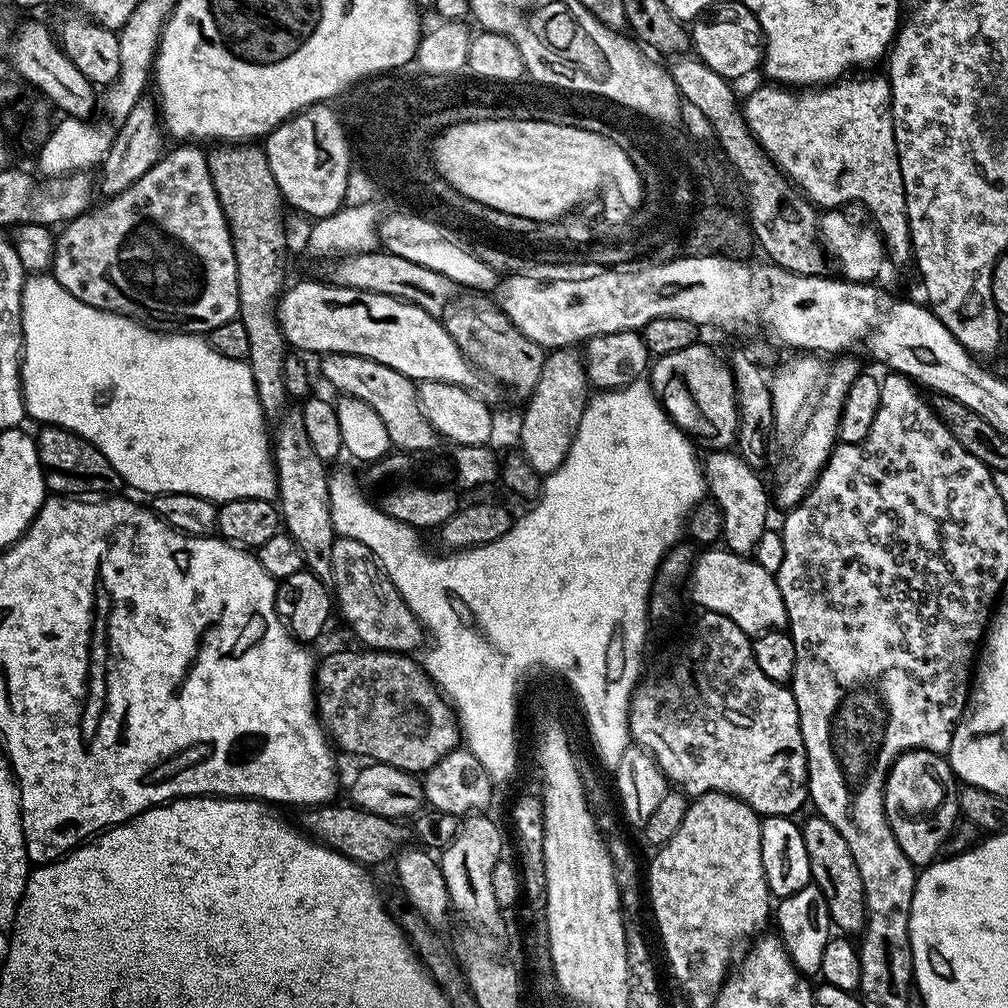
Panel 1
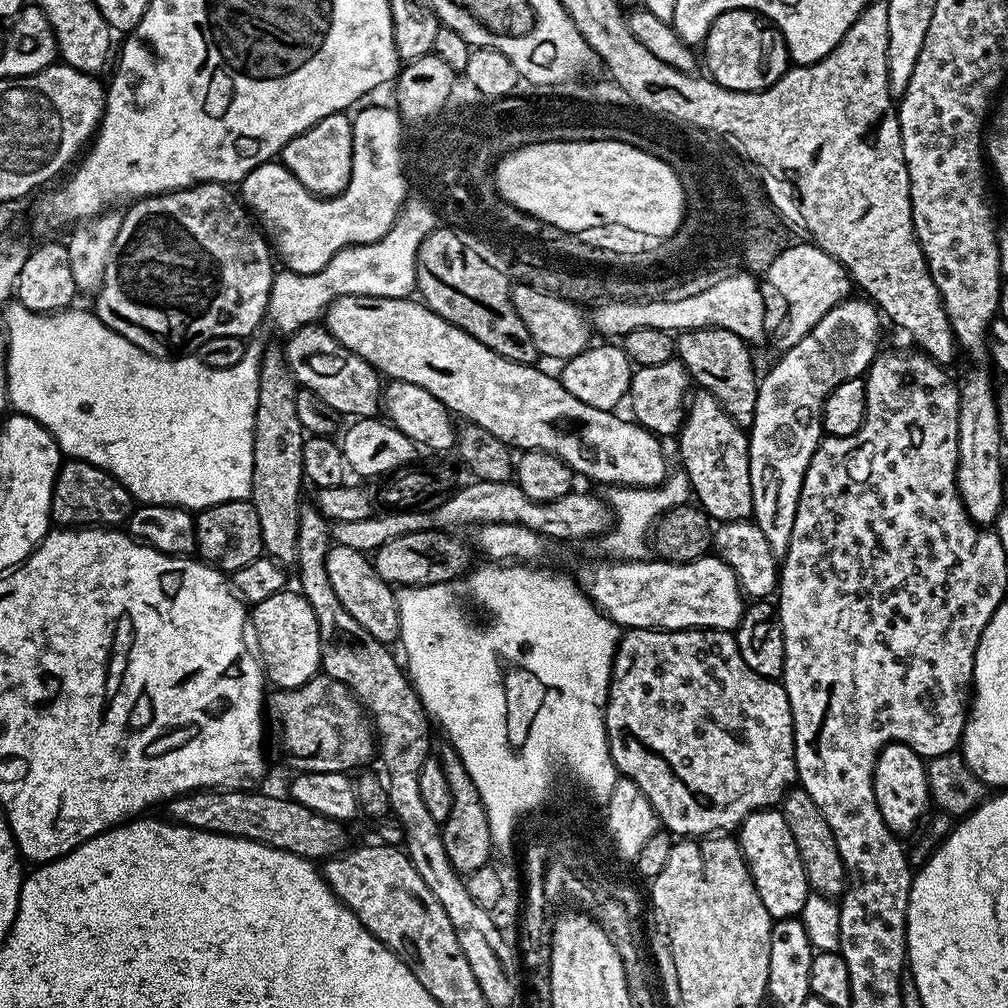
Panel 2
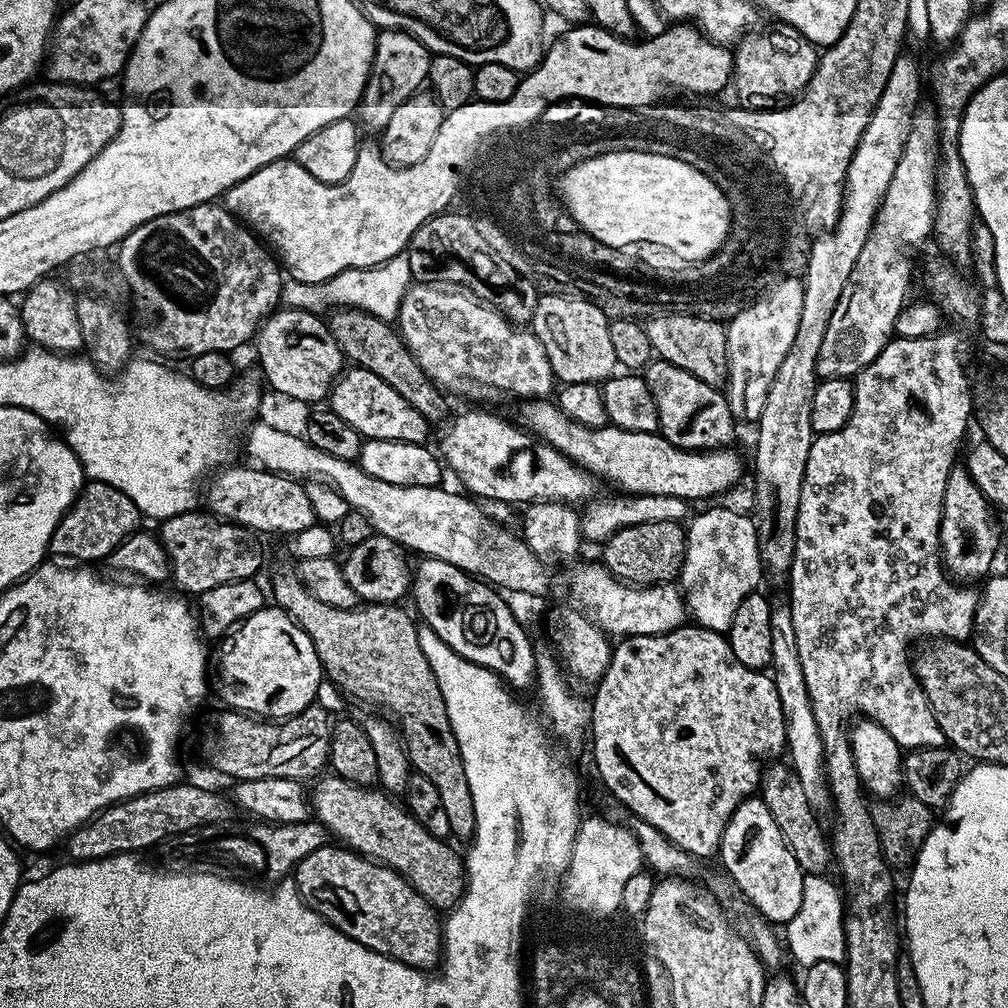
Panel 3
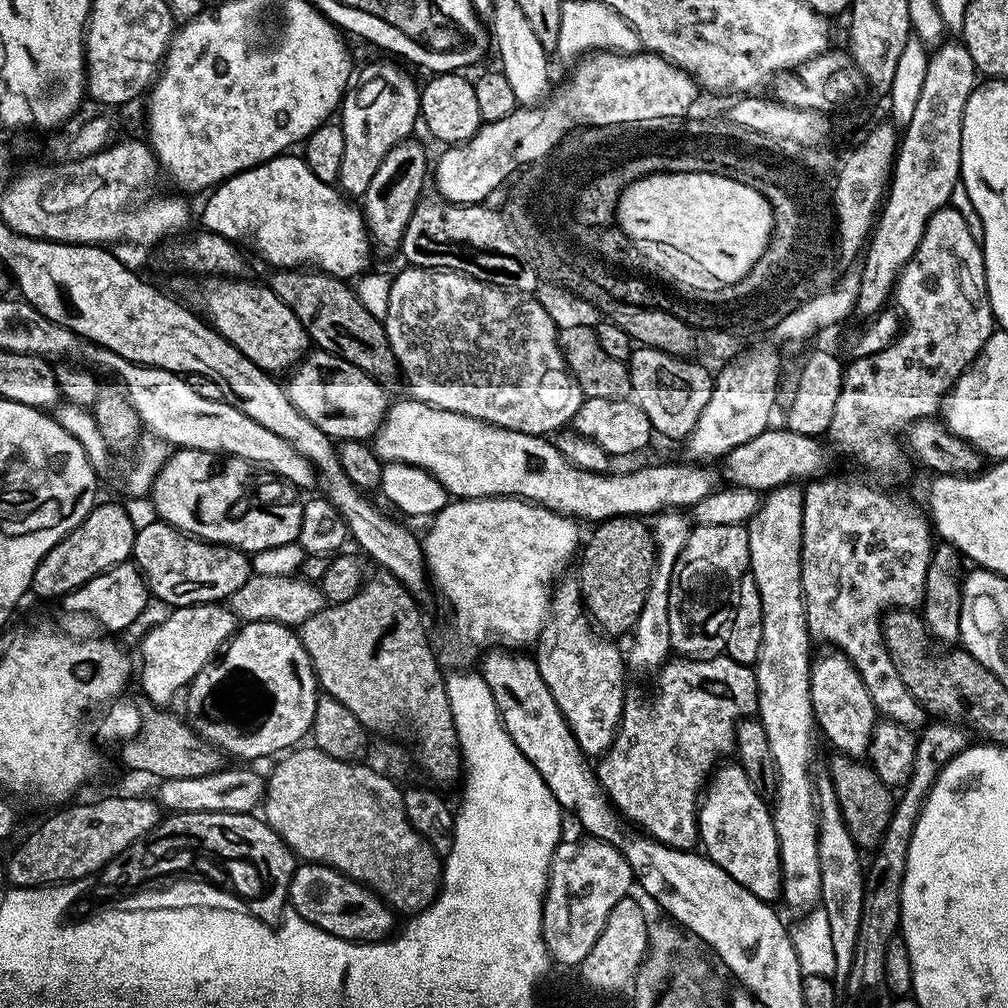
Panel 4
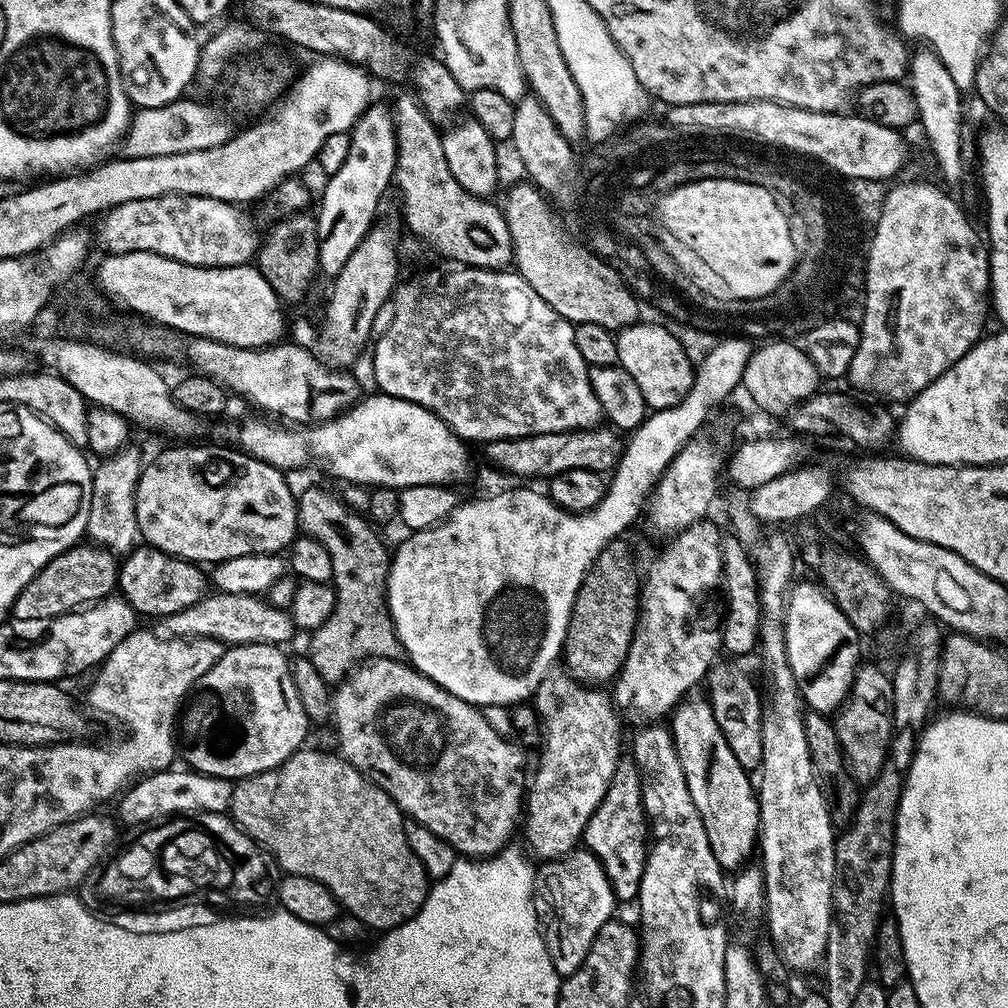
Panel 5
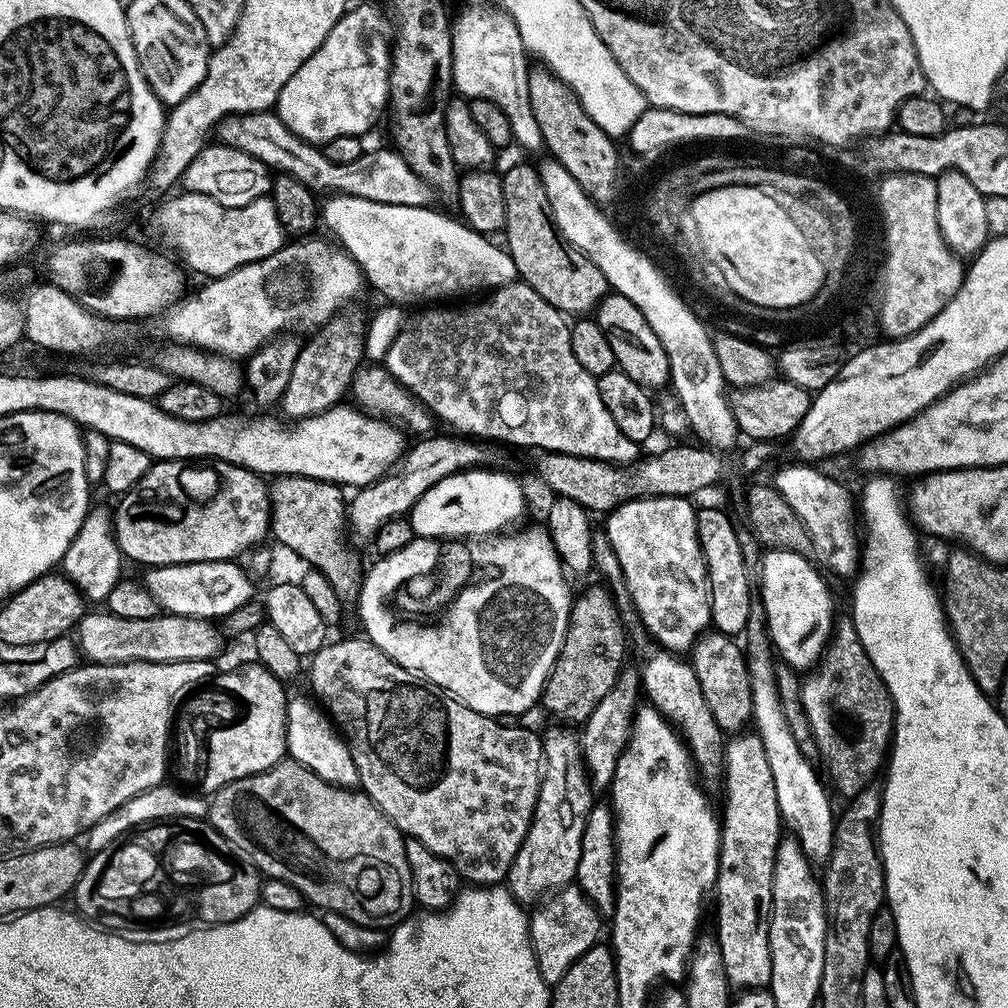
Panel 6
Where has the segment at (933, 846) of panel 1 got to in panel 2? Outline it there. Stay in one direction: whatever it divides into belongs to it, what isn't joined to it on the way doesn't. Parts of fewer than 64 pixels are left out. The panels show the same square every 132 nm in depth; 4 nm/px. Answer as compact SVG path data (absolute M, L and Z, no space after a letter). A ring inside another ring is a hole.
M909 744L886 745L876 759L872 785L874 798L878 802L878 810L888 829L897 834L912 831L915 833L918 825L925 819L932 799L932 794L928 789L925 757L919 756Z

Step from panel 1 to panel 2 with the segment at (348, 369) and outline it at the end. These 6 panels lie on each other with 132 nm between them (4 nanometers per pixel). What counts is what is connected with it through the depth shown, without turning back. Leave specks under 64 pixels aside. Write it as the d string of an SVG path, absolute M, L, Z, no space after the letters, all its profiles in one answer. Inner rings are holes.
M300 326L287 337L288 348L283 349L287 368L293 381L308 388L341 417L372 418L382 408L382 377L358 354L346 350L323 326Z

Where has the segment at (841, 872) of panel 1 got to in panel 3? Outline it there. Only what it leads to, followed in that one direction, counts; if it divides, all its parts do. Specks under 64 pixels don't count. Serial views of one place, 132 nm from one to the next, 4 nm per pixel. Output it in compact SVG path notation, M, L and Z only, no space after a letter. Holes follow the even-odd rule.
M772 762L760 773L759 799L764 801L766 810L774 817L778 830L782 830L782 838L791 848L794 858L804 874L824 874L831 865L832 852L829 841L825 840L820 824L816 821L817 811L812 809L806 798L806 790L802 790L802 778L787 763Z

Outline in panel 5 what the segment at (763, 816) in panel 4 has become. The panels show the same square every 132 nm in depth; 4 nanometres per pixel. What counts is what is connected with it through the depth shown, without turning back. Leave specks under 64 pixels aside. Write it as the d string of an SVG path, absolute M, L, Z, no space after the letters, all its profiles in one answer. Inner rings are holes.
M685 698L676 705L674 711L671 713L670 731L672 734L672 741L678 750L678 758L682 758L682 770L686 770L686 786L690 786L690 798L694 802L694 806L698 810L698 814L702 814L702 826L706 826L706 838L710 838L710 848L714 856L718 860L721 868L728 872L734 872L742 868L749 860L751 854L753 857L757 842L758 833L760 831L760 801L758 799L757 789L754 787L754 780L750 777L749 769L743 768L738 762L738 758L734 758L734 754L730 750L730 745L726 743L726 738L722 738L722 730L718 726L718 722L714 722L714 714L712 707L709 706L707 699L700 698L700 700L692 700L693 698Z

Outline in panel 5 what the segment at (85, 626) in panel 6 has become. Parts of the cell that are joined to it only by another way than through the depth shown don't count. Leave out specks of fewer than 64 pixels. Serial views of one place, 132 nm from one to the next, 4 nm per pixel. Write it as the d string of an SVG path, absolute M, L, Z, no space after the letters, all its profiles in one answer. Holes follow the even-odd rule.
M213 591L203 600L186 610L165 616L155 625L154 631L161 638L195 638L208 636L219 640L225 646L234 644L274 644L287 645L287 640L294 633L292 617L282 609L268 604L267 599L250 594L226 594Z

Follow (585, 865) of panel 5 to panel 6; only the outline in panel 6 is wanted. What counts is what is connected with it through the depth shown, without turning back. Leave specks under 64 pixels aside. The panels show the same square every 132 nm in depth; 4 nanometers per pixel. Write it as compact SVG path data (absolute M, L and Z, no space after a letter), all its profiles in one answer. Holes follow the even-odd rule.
M576 886L559 889L544 906L531 921L530 935L540 977L548 985L554 986L562 978L562 974L570 970L572 963L582 958L582 954L586 954L586 950L590 950L597 943L599 936L596 935L600 932L602 917Z

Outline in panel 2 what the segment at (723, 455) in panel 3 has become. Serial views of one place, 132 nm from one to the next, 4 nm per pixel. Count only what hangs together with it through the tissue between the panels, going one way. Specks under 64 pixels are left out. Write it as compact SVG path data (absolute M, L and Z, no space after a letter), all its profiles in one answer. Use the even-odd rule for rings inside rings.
M339 297L327 307L322 316L322 324L337 342L342 346L346 346L346 350L358 354L358 358L362 358L371 368L375 368L381 377L387 378L388 380L414 382L414 386L422 386L422 390L430 390L430 394L434 394L434 398L438 398L438 402L445 404L453 417L470 424L482 426L482 430L490 430L490 434L494 434L494 438L498 438L503 444L508 445L508 447L513 450L549 452L557 456L562 462L569 464L577 477L585 476L588 480L597 480L598 483L604 484L603 486L655 488L663 484L669 475L670 467L668 468L668 460L664 457L664 448L660 445L663 444L661 437L646 431L640 424L633 422L631 419L628 419L629 421L623 420L622 417L616 416L620 414L617 414L615 411L607 412L606 410L598 410L598 406L586 406L586 402L580 401L579 398L574 398L574 394L570 394L570 390L566 390L566 386L562 386L559 379L557 379L553 373L551 376L550 373L543 372L540 366L536 364L519 364L513 360L502 358L494 350L482 346L482 342L478 342L478 338L466 334L464 329L454 326L453 324L447 324L442 317L431 312L427 304L423 302L417 302L412 298L400 299L398 297Z

